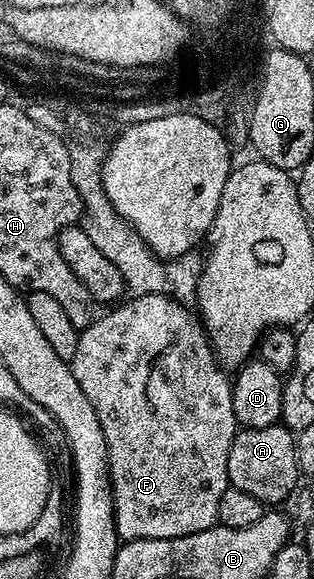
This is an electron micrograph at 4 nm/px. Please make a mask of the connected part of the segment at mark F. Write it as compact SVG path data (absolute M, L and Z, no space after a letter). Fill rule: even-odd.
M136 295L128 298L112 306L108 310L111 311L108 315L103 315L100 319L99 316L92 318L90 325L80 330L77 353L69 364L73 377L77 377L77 385L81 385L81 393L89 397L89 405L93 405L93 413L97 413L97 421L101 421L101 433L105 435L107 446L107 468L111 474L115 532L123 541L149 537L185 537L189 533L201 533L219 523L217 505L221 505L221 493L225 493L225 489L229 486L227 482L229 445L233 445L237 430L231 396L232 380L228 372L219 366L219 360L211 349L202 322L192 312L191 316L187 310L184 304L169 298L168 295Z

